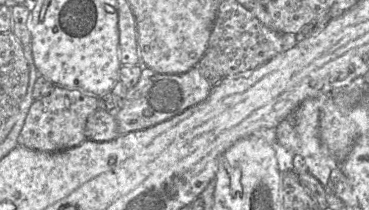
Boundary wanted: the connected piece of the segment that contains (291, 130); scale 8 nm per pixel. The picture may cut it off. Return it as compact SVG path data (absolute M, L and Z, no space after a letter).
M326 96L305 99L297 106L297 111L279 127L280 146L303 157L308 173L315 177L326 187L332 169L340 168L339 162L327 151L319 134L321 109L324 106Z

